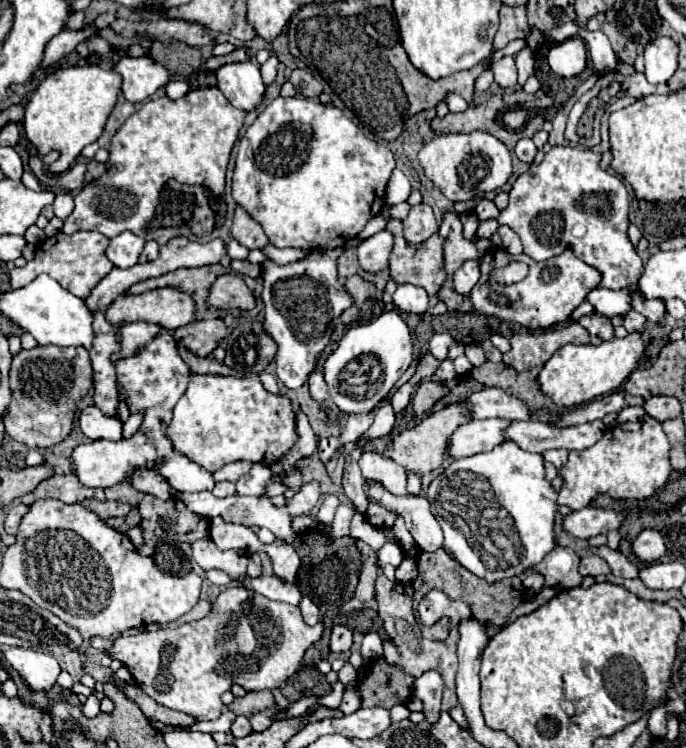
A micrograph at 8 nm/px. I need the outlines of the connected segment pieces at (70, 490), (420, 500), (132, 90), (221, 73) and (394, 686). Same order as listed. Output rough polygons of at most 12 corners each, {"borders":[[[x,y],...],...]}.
{"borders":[[[54,474],[20,502],[56,498],[76,504],[90,498],[74,474]],[[366,484],[370,500],[404,518],[422,550],[442,548],[442,528],[424,496]],[[122,58],[128,102],[150,98],[172,78],[152,58]],[[224,64],[216,86],[236,108],[254,110],[264,98],[260,66]],[[384,658],[358,680],[362,708],[390,710],[412,696],[414,676]]]}

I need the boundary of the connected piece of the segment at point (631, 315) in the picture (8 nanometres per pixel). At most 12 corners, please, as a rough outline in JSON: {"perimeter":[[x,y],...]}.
{"perimeter":[[630,310],[624,316],[628,332],[642,332],[646,318]]}

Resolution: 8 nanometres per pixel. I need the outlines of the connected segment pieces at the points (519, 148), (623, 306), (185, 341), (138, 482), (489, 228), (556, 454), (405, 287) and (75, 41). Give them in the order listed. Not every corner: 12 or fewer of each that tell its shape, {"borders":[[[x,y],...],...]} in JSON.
{"borders":[[[520,140],[514,148],[522,162],[532,162],[538,154],[534,142]],[[594,288],[586,298],[606,318],[630,310],[626,290]],[[222,318],[174,330],[178,344],[208,356],[228,334]],[[154,470],[134,474],[132,486],[144,494],[160,500],[178,496],[170,486]],[[498,220],[480,222],[476,240],[492,240],[498,234]],[[564,448],[546,450],[542,456],[556,468],[568,462],[568,450]],[[402,284],[394,292],[394,306],[406,312],[428,310],[426,290]],[[94,24],[64,28],[46,44],[42,66],[70,54],[80,42],[96,36]]]}

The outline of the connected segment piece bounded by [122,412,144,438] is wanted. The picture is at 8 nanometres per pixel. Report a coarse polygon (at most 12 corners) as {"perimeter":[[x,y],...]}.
{"perimeter":[[136,412],[124,424],[124,438],[142,426],[144,412]]}

